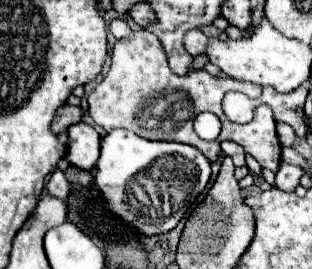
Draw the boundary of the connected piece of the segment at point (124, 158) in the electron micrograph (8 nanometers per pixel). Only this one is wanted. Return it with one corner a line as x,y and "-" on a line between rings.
112,130
102,138
94,184
102,192
110,214
142,236
170,232
210,180
210,162
194,146
178,142
150,142
130,130

